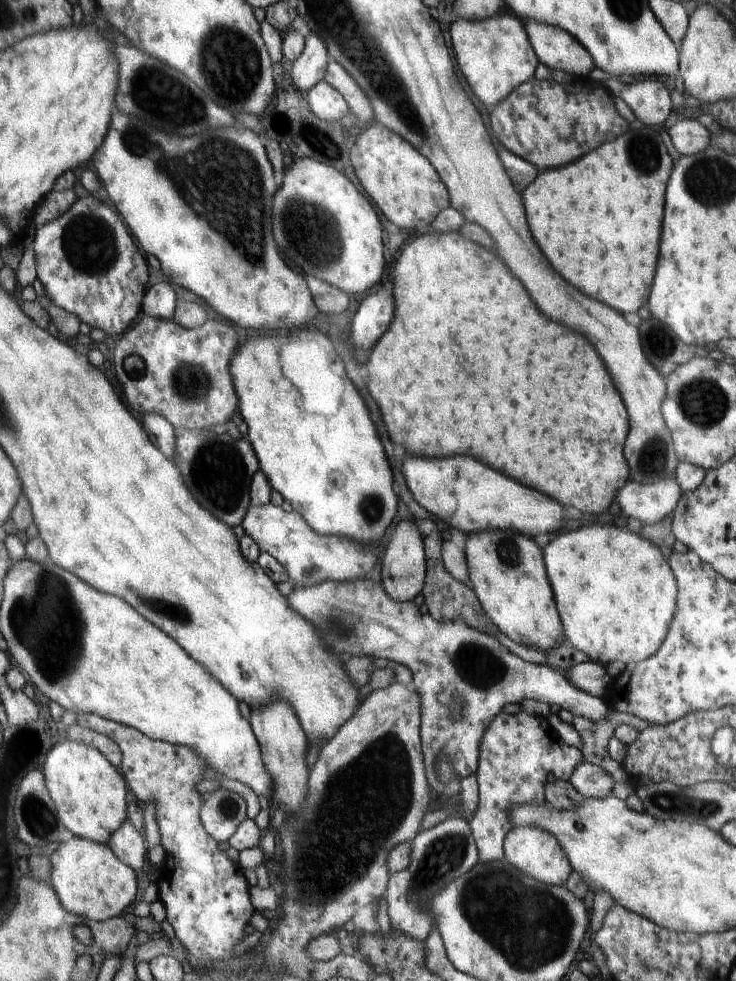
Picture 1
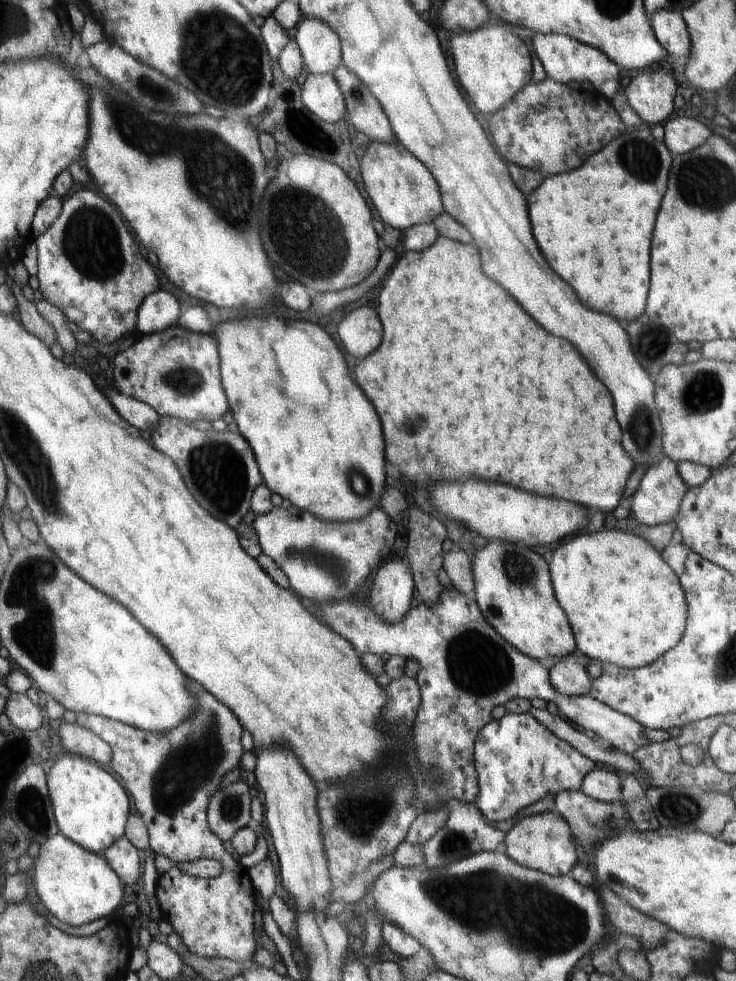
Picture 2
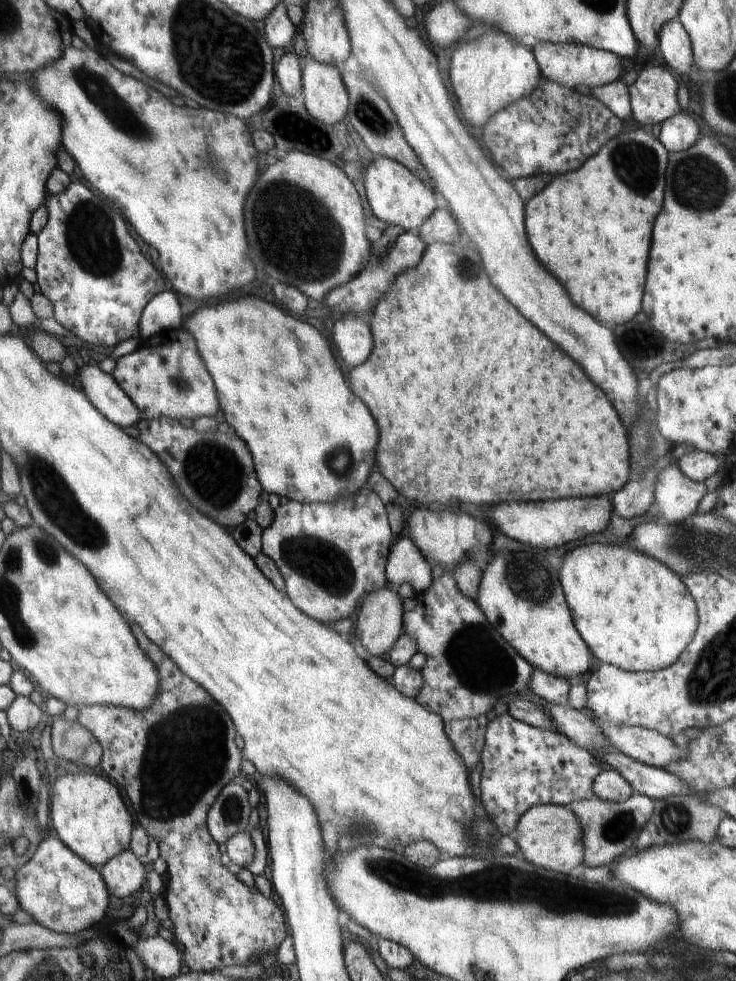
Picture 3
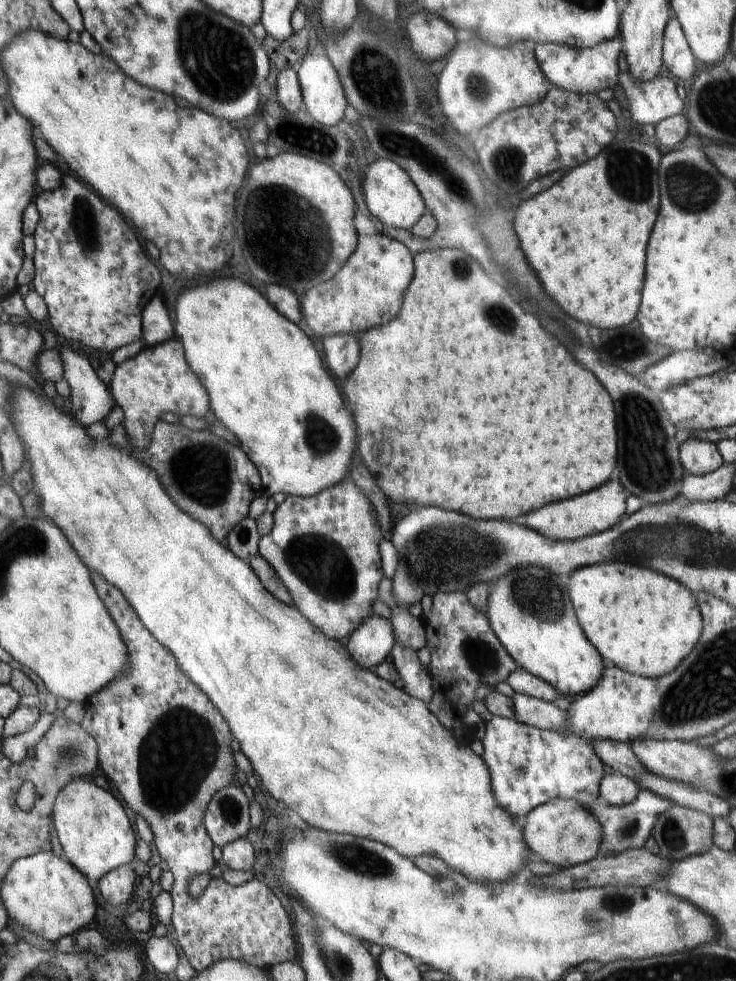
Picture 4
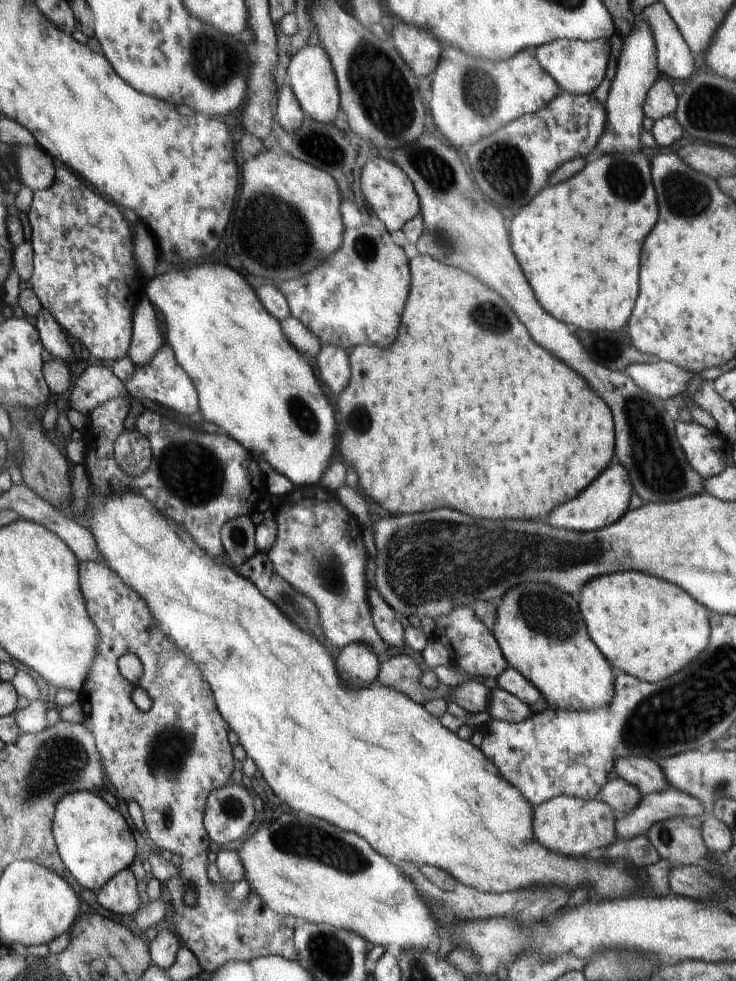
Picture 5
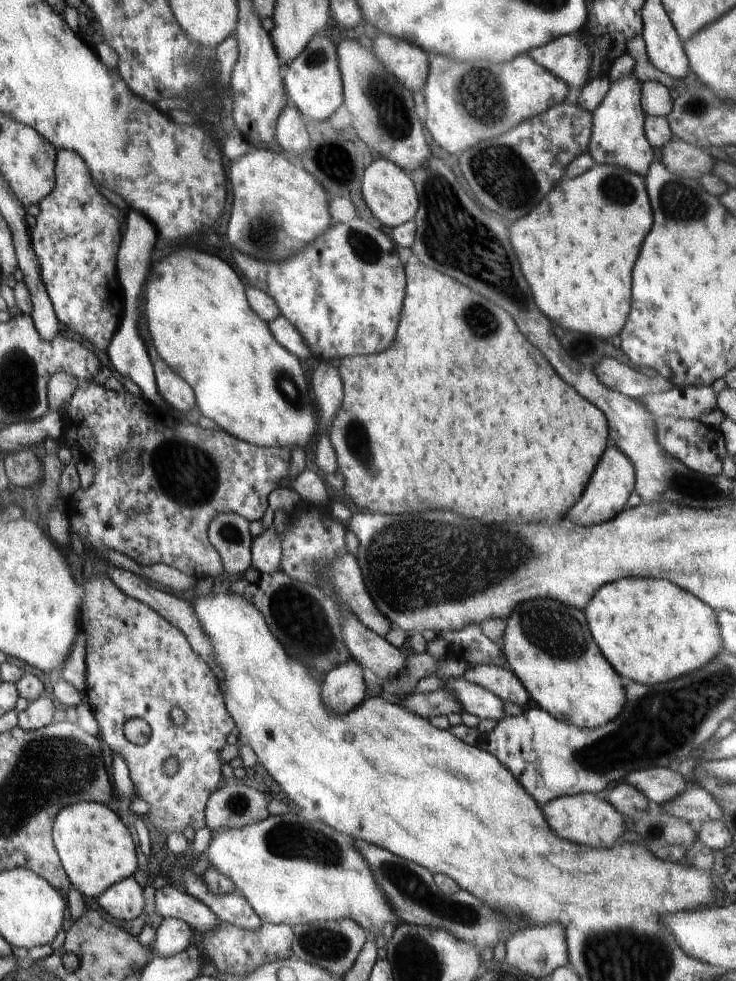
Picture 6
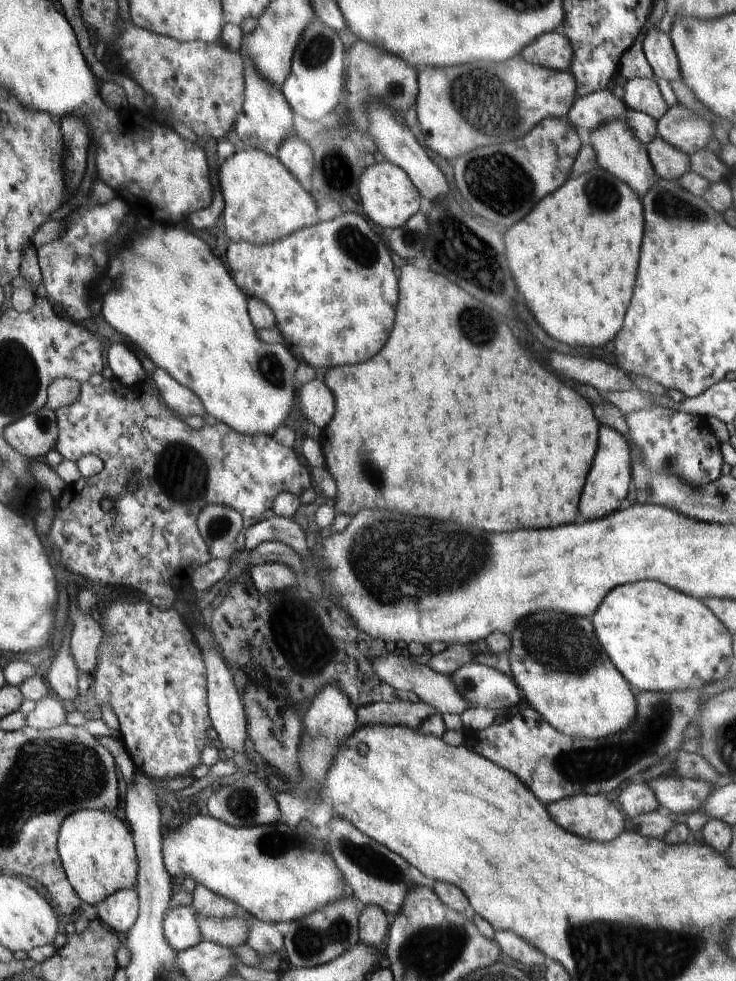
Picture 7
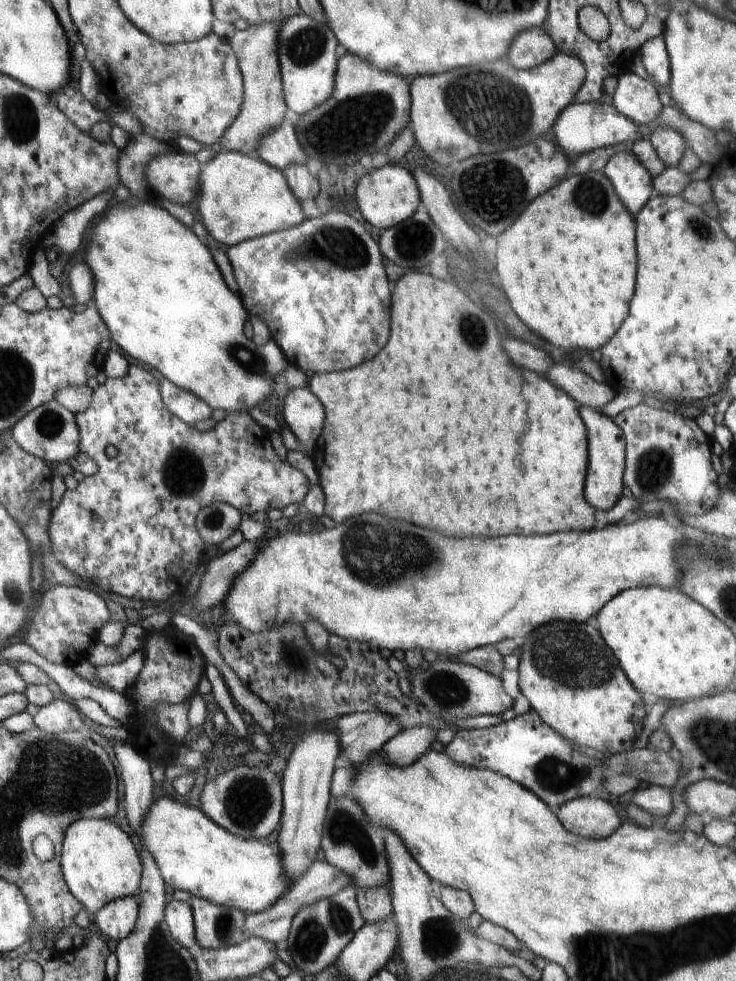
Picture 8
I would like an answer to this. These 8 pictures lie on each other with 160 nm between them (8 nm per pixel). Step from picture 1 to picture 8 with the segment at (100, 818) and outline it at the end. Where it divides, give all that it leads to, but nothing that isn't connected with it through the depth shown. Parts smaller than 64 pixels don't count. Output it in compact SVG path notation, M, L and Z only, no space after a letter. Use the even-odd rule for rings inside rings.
M81 818L68 826L68 842L63 842L62 869L68 887L84 908L98 913L104 905L124 897L134 897L143 878L140 858L132 840L108 819Z

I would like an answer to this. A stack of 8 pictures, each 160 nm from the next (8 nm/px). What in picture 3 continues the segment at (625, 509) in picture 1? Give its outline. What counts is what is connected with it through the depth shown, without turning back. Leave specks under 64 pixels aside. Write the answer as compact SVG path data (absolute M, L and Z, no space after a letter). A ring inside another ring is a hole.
M675 450L675 465L661 470L655 484L659 516L669 523L677 523L691 517L697 512L700 500L707 494L704 482L694 482L679 469L679 454L680 451Z

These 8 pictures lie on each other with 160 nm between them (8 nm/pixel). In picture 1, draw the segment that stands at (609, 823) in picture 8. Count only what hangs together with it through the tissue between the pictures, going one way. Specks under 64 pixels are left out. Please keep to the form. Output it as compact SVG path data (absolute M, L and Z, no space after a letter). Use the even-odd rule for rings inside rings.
M518 825L507 833L503 842L504 858L512 866L518 867L532 878L549 885L565 886L568 877L571 876L572 866L565 850L557 838L547 830L534 825Z

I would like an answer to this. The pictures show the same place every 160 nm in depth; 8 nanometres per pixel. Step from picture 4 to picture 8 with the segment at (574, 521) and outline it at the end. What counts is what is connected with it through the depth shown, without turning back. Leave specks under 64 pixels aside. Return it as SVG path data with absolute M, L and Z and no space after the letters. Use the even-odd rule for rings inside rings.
M579 405L580 414L584 414L584 422L588 422L588 438L592 438L592 446L588 446L588 450L592 450L592 470L588 470L588 502L595 510L611 509L622 490L624 490L624 482L622 482L622 474L624 470L624 448L627 448L627 442L624 442L623 430L610 417L605 415L601 410L594 410L590 407Z

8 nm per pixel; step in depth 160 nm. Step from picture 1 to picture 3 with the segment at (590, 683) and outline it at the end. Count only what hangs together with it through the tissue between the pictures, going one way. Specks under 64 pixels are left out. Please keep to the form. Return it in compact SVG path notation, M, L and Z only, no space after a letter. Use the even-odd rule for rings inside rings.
M535 669L529 678L530 690L546 700L546 702L557 705L568 705L569 680L551 675L543 670Z

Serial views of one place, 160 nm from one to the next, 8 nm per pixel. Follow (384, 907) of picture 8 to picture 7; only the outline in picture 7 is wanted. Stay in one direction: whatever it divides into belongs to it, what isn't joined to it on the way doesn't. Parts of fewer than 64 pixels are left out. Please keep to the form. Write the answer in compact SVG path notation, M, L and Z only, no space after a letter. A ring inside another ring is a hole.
M376 905L361 908L359 917L359 940L367 945L381 947L390 929L391 918Z

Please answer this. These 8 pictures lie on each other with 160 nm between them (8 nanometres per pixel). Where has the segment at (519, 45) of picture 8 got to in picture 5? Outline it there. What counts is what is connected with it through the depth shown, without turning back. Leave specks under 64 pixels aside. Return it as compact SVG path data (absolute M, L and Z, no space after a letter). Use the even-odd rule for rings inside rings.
M607 38L593 41L558 39L535 49L536 58L541 66L565 91L575 95L592 95L600 84L608 64L610 40Z

